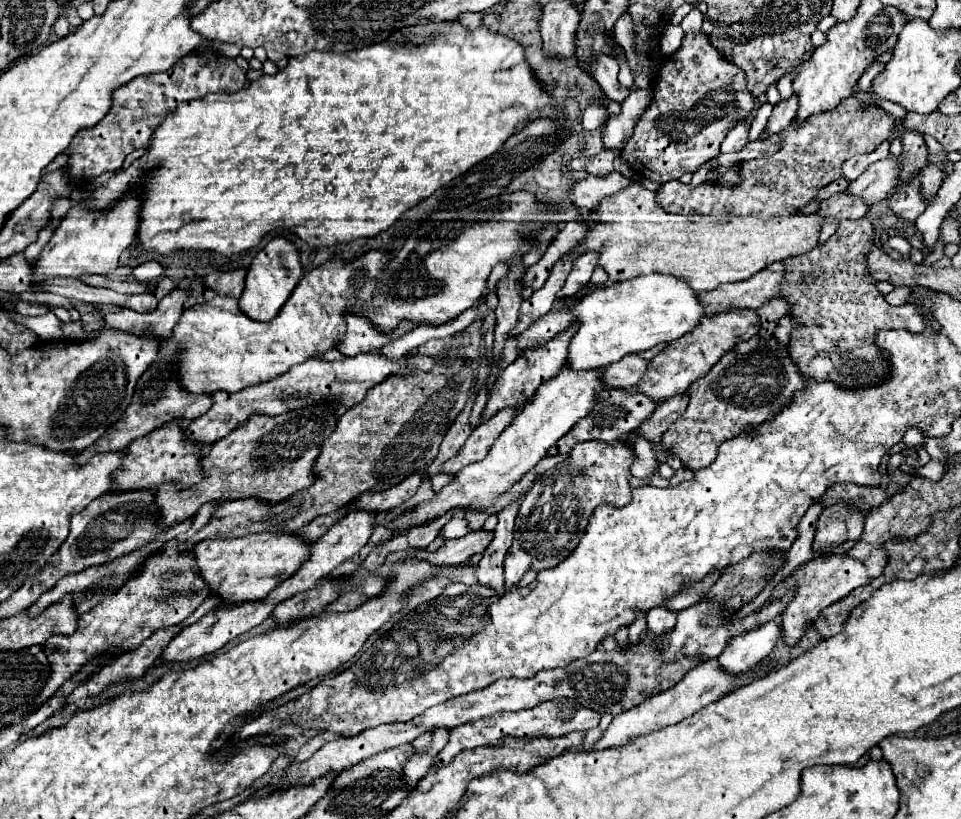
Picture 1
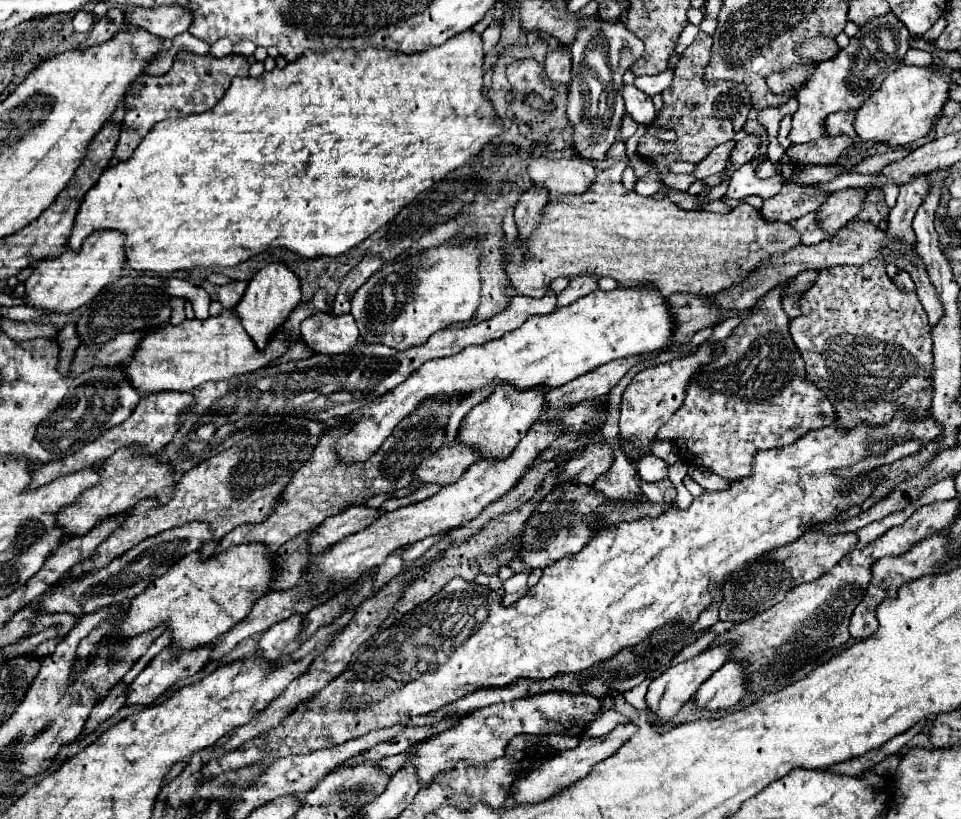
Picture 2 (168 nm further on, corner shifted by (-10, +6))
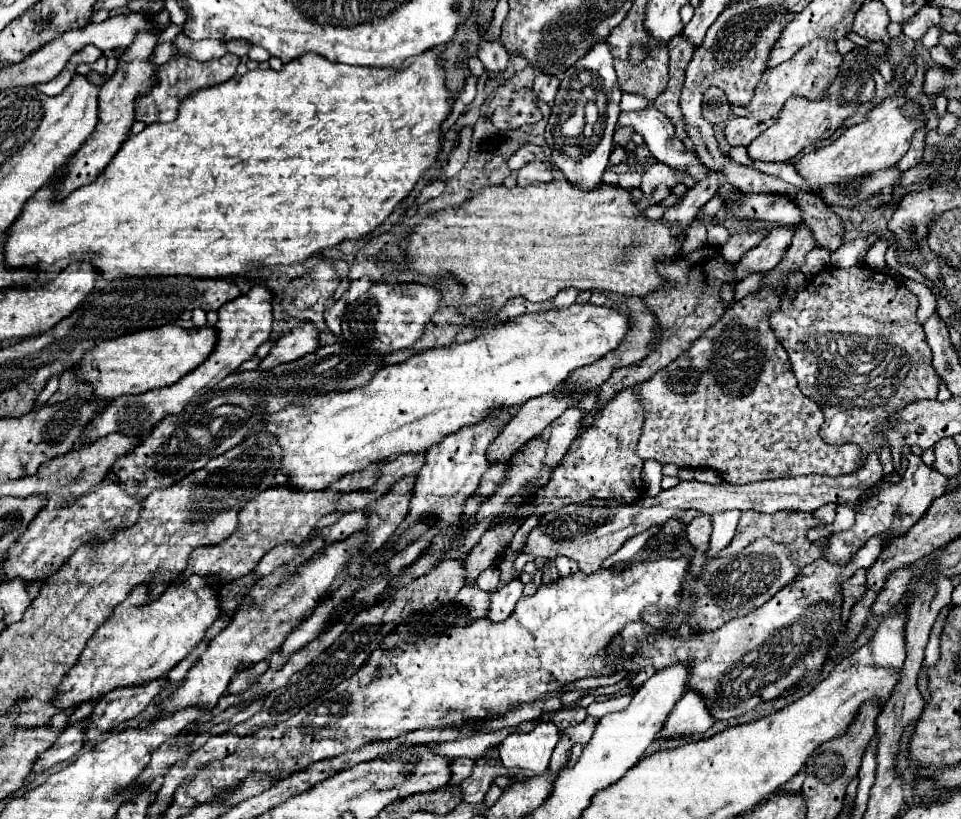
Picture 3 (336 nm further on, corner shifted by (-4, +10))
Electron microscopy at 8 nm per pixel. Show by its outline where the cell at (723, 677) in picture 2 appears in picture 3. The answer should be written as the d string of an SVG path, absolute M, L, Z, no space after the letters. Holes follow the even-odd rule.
M688 689L668 715L660 737L692 737L710 729L714 721L704 697L696 689Z

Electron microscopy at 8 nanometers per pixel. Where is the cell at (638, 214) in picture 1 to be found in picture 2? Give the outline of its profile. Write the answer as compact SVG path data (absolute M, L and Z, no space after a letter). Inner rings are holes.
M624 161L614 163L610 169L606 171L598 171L596 173L596 181L582 193L582 195L564 195L556 201L548 201L544 207L544 215L540 225L532 231L532 235L528 237L528 241L522 245L518 239L510 245L510 261L504 265L504 271L508 273L510 283L514 285L514 289L520 295L526 297L544 297L550 289L550 283L558 277L578 277L582 273L594 273L596 277L612 277L618 281L620 287L640 287L640 285L654 285L662 297L670 297L672 293L692 293L692 295L714 295L718 291L722 291L724 287L730 287L730 283L738 283L738 279L742 279L742 275L746 275L746 271L750 271L750 267L758 267L758 263L762 263L762 259L766 259L766 255L774 255L778 251L788 251L792 247L798 245L798 235L794 235L794 229L788 223L768 223L760 217L758 209L748 205L748 203L740 203L736 209L732 209L726 215L718 215L718 213L710 213L710 211L684 211L680 207L676 207L668 197L666 199L652 199L652 197L642 197L636 191L628 191L622 183L620 183L620 175L624 171Z

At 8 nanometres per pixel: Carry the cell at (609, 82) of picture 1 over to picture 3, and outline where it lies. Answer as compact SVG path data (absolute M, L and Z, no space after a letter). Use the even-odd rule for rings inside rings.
M644 107L640 111L624 111L620 113L618 127L632 127L634 133L640 133L646 147L660 163L684 169L696 181L704 179L704 163L700 163L696 153L688 151L682 141L676 139L672 121L664 113L656 111L654 107Z

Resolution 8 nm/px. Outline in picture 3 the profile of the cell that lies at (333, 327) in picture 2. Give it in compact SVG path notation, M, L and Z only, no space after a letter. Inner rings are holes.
M302 321L296 329L280 337L280 341L272 347L272 351L262 359L260 369L272 369L278 363L288 363L304 357L320 347L320 331L310 321Z

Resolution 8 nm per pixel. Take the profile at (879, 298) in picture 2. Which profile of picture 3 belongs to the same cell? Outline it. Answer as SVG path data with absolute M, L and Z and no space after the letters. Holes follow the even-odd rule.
M854 265L850 269L826 267L818 277L822 277L822 281L812 281L804 293L798 293L798 297L790 301L790 305L786 297L782 307L772 315L770 325L788 351L800 391L824 411L826 421L820 429L820 437L830 445L856 443L864 457L876 453L884 473L890 475L894 471L892 451L884 433L878 431L878 425L892 421L892 415L902 411L908 403L936 399L940 385L938 373L932 367L930 345L916 319L918 299L894 277L884 273L882 281L882 275L876 275L866 265Z

